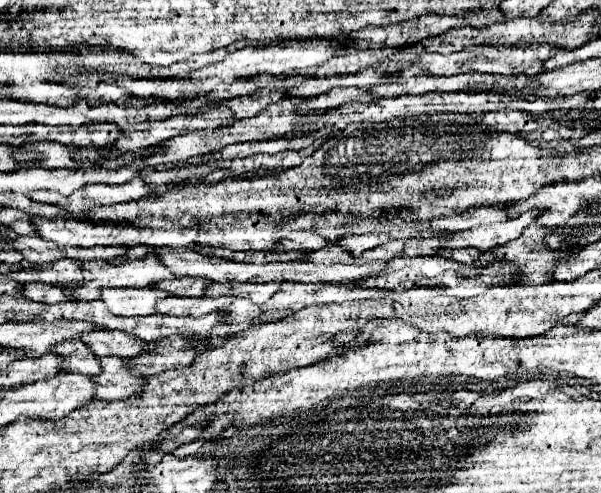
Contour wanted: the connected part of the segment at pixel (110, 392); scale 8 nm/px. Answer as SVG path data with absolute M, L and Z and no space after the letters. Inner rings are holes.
M106 357L100 359L100 365L102 365L102 373L92 379L96 385L94 399L120 401L142 391L142 377L132 377L128 373L126 359Z

